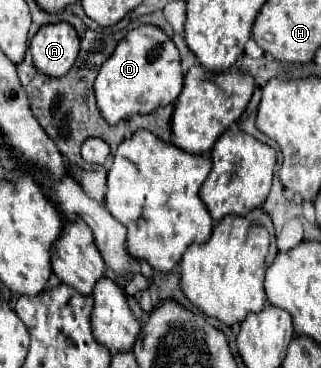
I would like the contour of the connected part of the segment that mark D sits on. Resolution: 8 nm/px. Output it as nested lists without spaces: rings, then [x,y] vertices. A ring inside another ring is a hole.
[[[139,25],[119,41],[113,55],[101,65],[95,79],[97,107],[107,123],[115,125],[135,113],[151,113],[157,107],[175,103],[183,89],[179,49],[173,39],[157,25]]]

